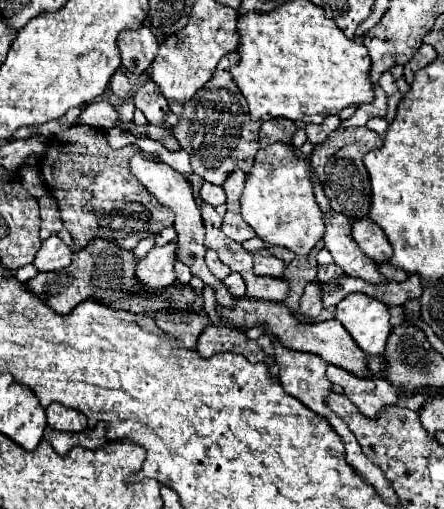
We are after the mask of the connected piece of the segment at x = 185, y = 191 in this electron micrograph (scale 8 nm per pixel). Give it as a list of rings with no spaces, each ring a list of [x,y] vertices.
[[[135,152],[135,156],[129,160],[131,172],[133,176],[159,200],[159,204],[167,206],[169,210],[173,210],[175,214],[175,232],[177,232],[177,252],[179,252],[179,260],[185,262],[191,268],[193,276],[199,276],[203,280],[205,286],[211,286],[215,290],[215,300],[223,306],[233,306],[235,304],[235,296],[231,296],[231,292],[223,286],[223,282],[219,278],[215,278],[209,268],[205,266],[203,258],[205,258],[205,246],[203,246],[203,220],[199,216],[199,210],[195,206],[195,198],[193,198],[193,190],[187,184],[187,180],[175,172],[169,164],[159,162],[155,158],[147,158],[145,152]]]

